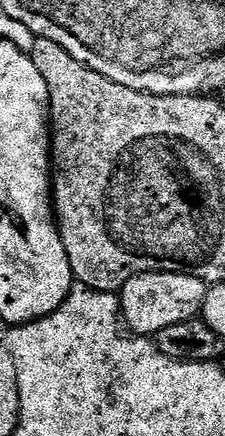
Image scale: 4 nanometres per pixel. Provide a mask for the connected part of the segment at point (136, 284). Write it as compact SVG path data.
M177 272L138 274L130 278L130 282L126 282L126 286L118 293L123 323L135 335L145 338L155 337L156 333L166 330L166 326L197 319L204 311L209 287L205 280L194 278L190 274Z

